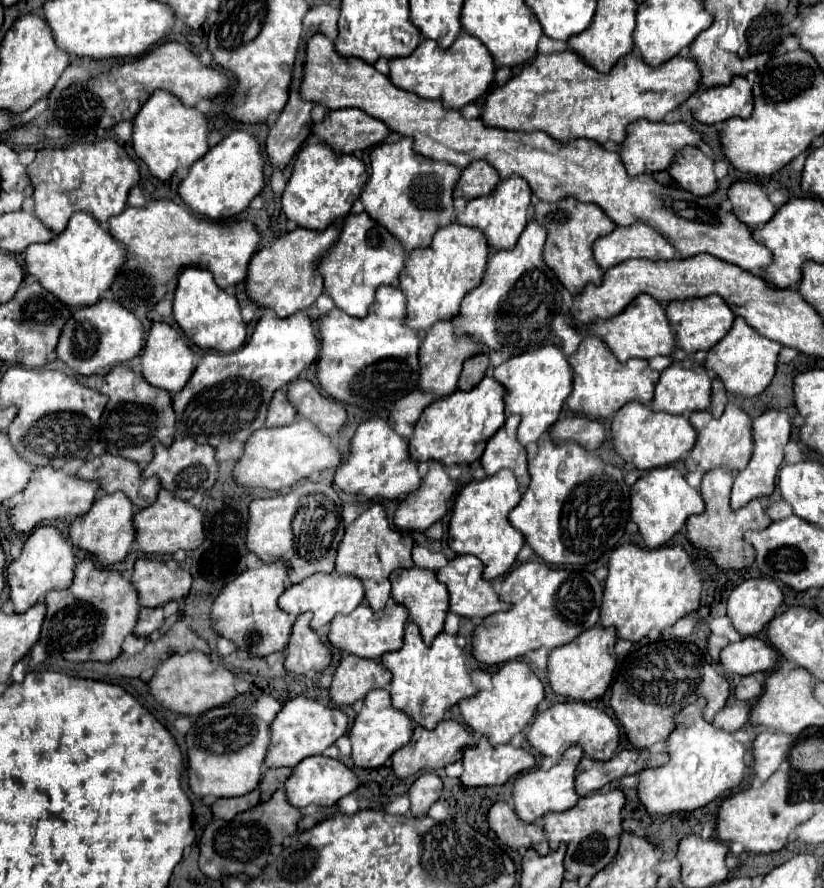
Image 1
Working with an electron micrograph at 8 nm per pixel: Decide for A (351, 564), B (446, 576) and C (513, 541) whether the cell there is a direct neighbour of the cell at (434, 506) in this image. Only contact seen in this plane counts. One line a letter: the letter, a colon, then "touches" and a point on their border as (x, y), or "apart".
A: touches (398, 528)
B: apart
C: touches (452, 499)

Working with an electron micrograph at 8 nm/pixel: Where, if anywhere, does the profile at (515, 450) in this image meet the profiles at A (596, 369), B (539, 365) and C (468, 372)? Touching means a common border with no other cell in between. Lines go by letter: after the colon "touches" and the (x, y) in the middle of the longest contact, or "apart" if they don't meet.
A: apart
B: touches (517, 428)
C: apart

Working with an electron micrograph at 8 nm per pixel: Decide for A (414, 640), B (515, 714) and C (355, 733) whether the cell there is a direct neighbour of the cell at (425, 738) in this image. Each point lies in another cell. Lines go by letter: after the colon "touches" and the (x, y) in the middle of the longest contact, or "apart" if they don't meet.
A: touches (430, 728)
B: touches (467, 727)
C: touches (404, 744)

